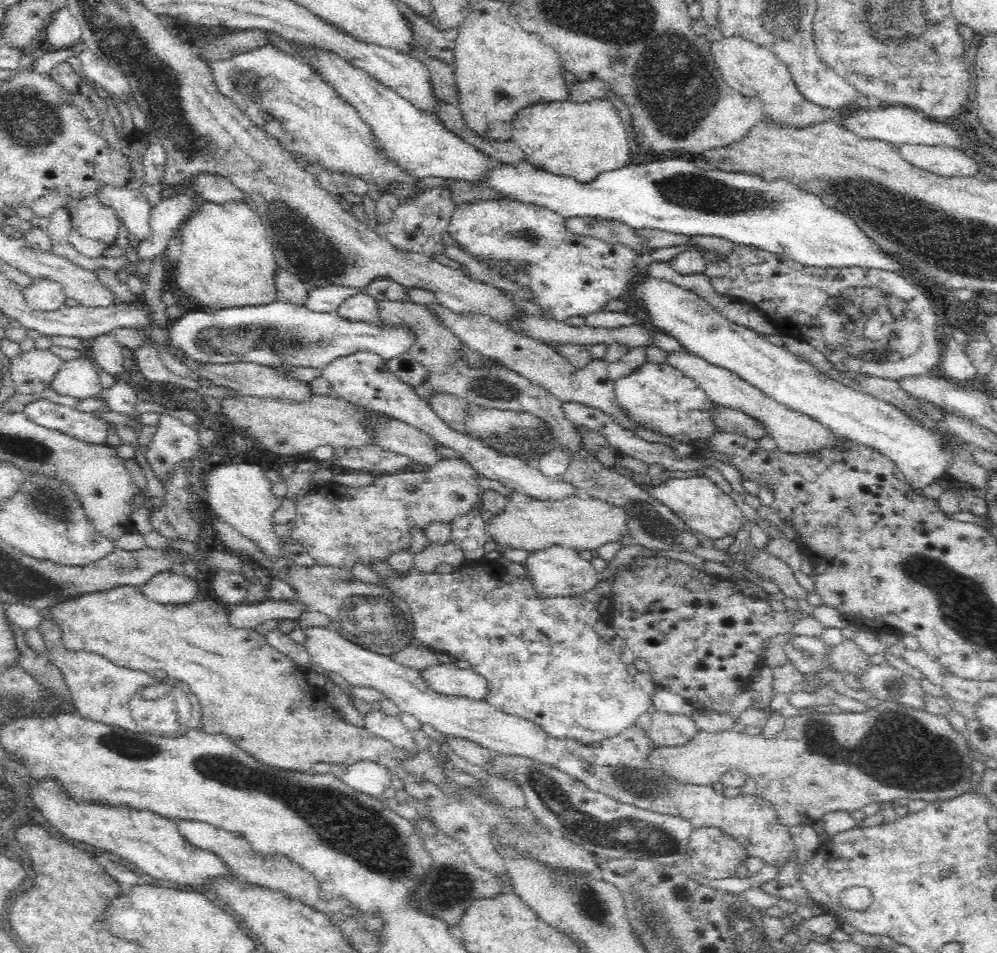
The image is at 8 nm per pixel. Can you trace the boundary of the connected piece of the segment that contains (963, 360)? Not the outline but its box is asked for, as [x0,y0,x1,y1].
[937,338,977,384]

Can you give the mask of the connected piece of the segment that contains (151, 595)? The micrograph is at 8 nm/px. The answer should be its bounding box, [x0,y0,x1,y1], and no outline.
[140,572,198,605]

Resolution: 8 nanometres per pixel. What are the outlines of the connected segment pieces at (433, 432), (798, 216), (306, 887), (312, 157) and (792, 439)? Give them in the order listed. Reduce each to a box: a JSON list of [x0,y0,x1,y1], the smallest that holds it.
[[321,350,579,501],[486,157,909,277],[172,818,349,918],[204,47,422,202],[665,349,835,453]]

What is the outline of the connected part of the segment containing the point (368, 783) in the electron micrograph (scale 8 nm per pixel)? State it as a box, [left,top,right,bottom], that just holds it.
[341,761,394,797]

